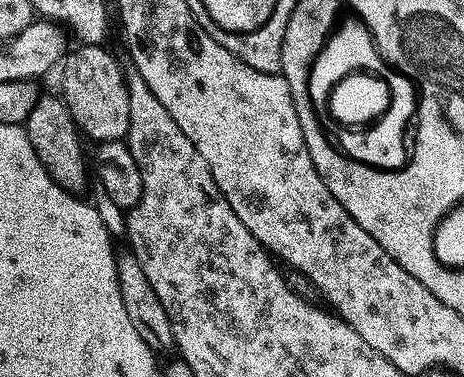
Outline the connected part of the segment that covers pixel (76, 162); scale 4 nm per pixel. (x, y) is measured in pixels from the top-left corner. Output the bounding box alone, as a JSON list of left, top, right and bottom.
[26,93,89,196]

